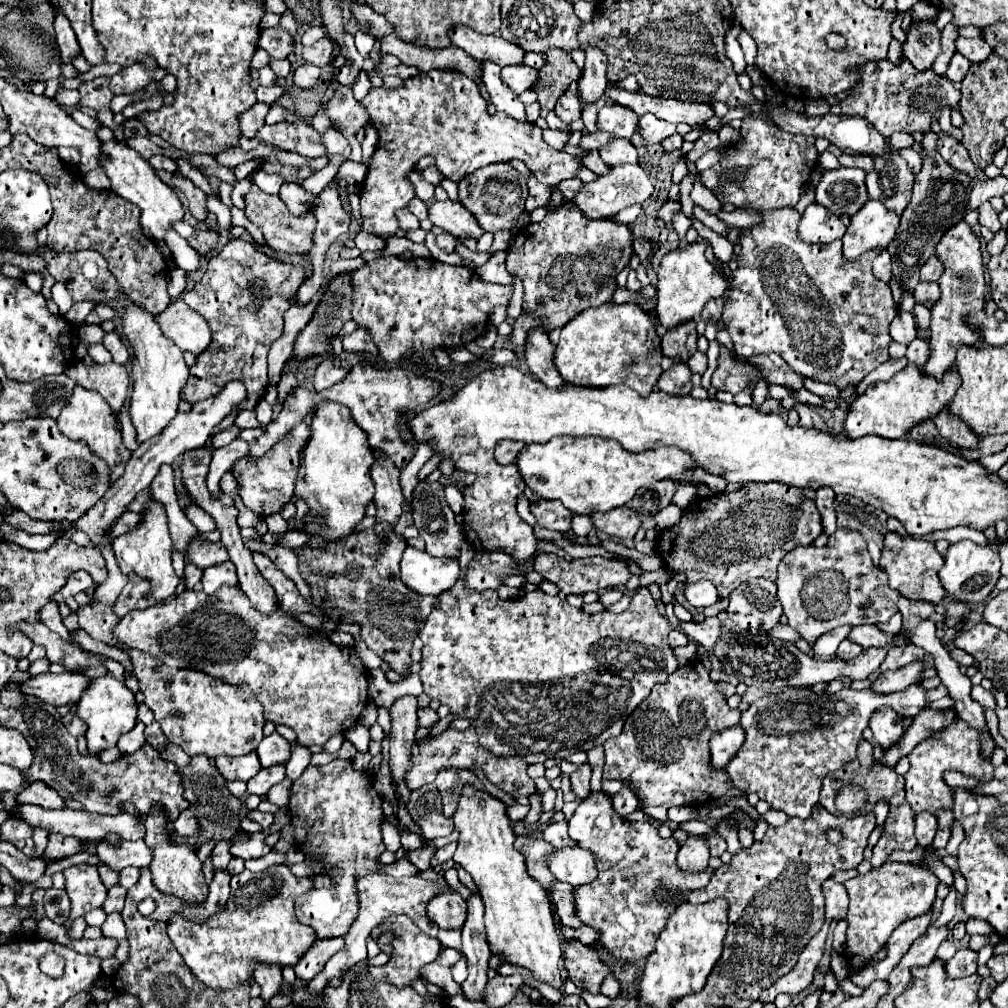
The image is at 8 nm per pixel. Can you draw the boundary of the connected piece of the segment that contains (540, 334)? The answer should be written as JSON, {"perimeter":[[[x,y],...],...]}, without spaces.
{"perimeter":[[[542,325],[530,329],[524,343],[524,357],[528,369],[548,387],[560,387],[564,379],[554,369],[552,353],[554,353],[554,343],[548,339],[548,329],[544,329]]]}

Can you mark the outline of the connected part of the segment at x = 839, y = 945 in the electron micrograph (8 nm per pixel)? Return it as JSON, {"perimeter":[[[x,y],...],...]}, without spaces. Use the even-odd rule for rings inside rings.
{"perimeter":[[[840,919],[838,923],[836,923],[836,927],[834,927],[834,949],[842,955],[842,951],[844,951],[844,941],[846,941],[846,927],[848,927],[848,923],[846,923],[846,919]]]}

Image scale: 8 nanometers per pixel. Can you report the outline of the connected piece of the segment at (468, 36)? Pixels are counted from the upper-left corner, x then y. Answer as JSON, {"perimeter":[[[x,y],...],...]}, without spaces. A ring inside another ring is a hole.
{"perimeter":[[[456,27],[452,31],[452,43],[480,61],[492,61],[498,65],[518,65],[524,61],[526,51],[500,35],[482,35],[468,27]]]}

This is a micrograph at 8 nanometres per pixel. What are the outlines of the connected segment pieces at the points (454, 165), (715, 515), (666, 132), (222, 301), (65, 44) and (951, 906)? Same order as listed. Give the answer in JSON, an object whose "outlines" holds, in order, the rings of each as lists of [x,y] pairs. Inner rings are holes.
{"outlines":[[[[434,69],[410,77],[408,85],[400,89],[372,87],[360,105],[368,111],[370,123],[380,135],[368,175],[360,189],[362,229],[376,235],[390,237],[398,231],[396,211],[408,207],[408,203],[416,197],[414,185],[408,181],[408,173],[414,171],[414,165],[424,155],[434,155],[444,177],[456,183],[484,165],[510,159],[524,161],[544,185],[552,187],[584,169],[580,155],[554,151],[546,145],[540,127],[520,125],[520,121],[512,121],[506,113],[490,115],[478,85],[462,73]]],[[[748,483],[734,493],[718,493],[690,503],[684,509],[682,521],[658,537],[658,553],[670,571],[686,573],[686,583],[708,579],[716,585],[720,599],[706,609],[691,607],[686,602],[684,583],[678,583],[674,593],[676,601],[689,607],[692,614],[714,617],[728,607],[728,595],[736,585],[754,577],[776,581],[777,567],[784,551],[798,545],[812,545],[822,531],[822,517],[816,503],[804,497],[798,487]]],[[[644,113],[640,117],[640,131],[644,135],[644,143],[652,145],[652,143],[660,143],[666,137],[670,137],[676,131],[676,125],[668,123],[668,121],[662,121],[652,113]]],[[[244,239],[228,241],[220,253],[210,257],[202,281],[196,283],[194,289],[182,297],[186,305],[198,311],[212,329],[212,343],[204,353],[196,357],[196,365],[190,367],[190,379],[188,385],[184,387],[182,399],[188,403],[202,401],[206,397],[220,393],[220,389],[224,389],[228,381],[240,379],[248,391],[248,399],[244,405],[240,405],[240,409],[254,409],[258,401],[264,397],[268,387],[268,363],[266,363],[268,349],[282,335],[284,313],[292,307],[292,299],[304,281],[306,281],[306,269],[302,265],[292,265],[268,257],[266,253],[258,251],[250,241]]],[[[64,13],[56,15],[54,29],[56,29],[56,43],[58,43],[58,49],[60,49],[62,63],[72,63],[74,57],[80,57],[82,53],[80,53],[76,33],[70,27],[70,21],[68,21],[68,17],[64,17]]],[[[952,887],[950,893],[948,893],[948,897],[944,899],[944,907],[942,907],[942,911],[940,911],[940,917],[938,917],[932,925],[934,925],[934,927],[946,927],[946,925],[952,921],[954,913],[956,913],[956,889]]]]}

